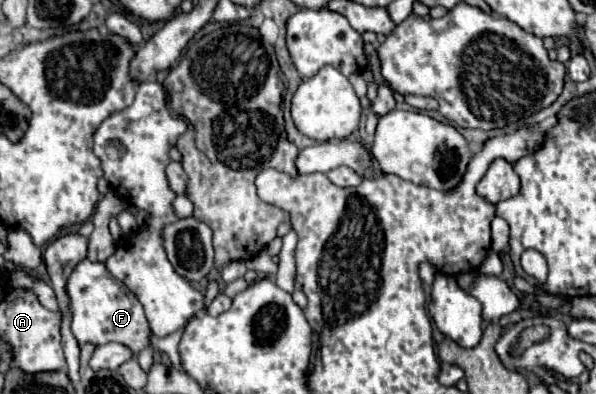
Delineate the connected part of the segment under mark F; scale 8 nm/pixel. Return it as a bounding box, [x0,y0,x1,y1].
[67,260,151,352]

